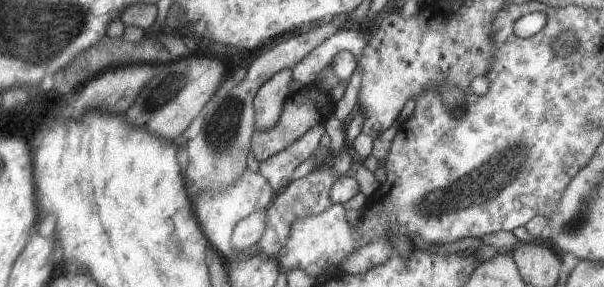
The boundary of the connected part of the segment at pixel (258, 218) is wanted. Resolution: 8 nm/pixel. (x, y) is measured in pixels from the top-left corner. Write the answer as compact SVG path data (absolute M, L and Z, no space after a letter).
M261 208L261 210L251 212L251 215L246 216L234 228L232 249L235 252L240 253L246 248L251 248L261 240L267 228L267 209Z

